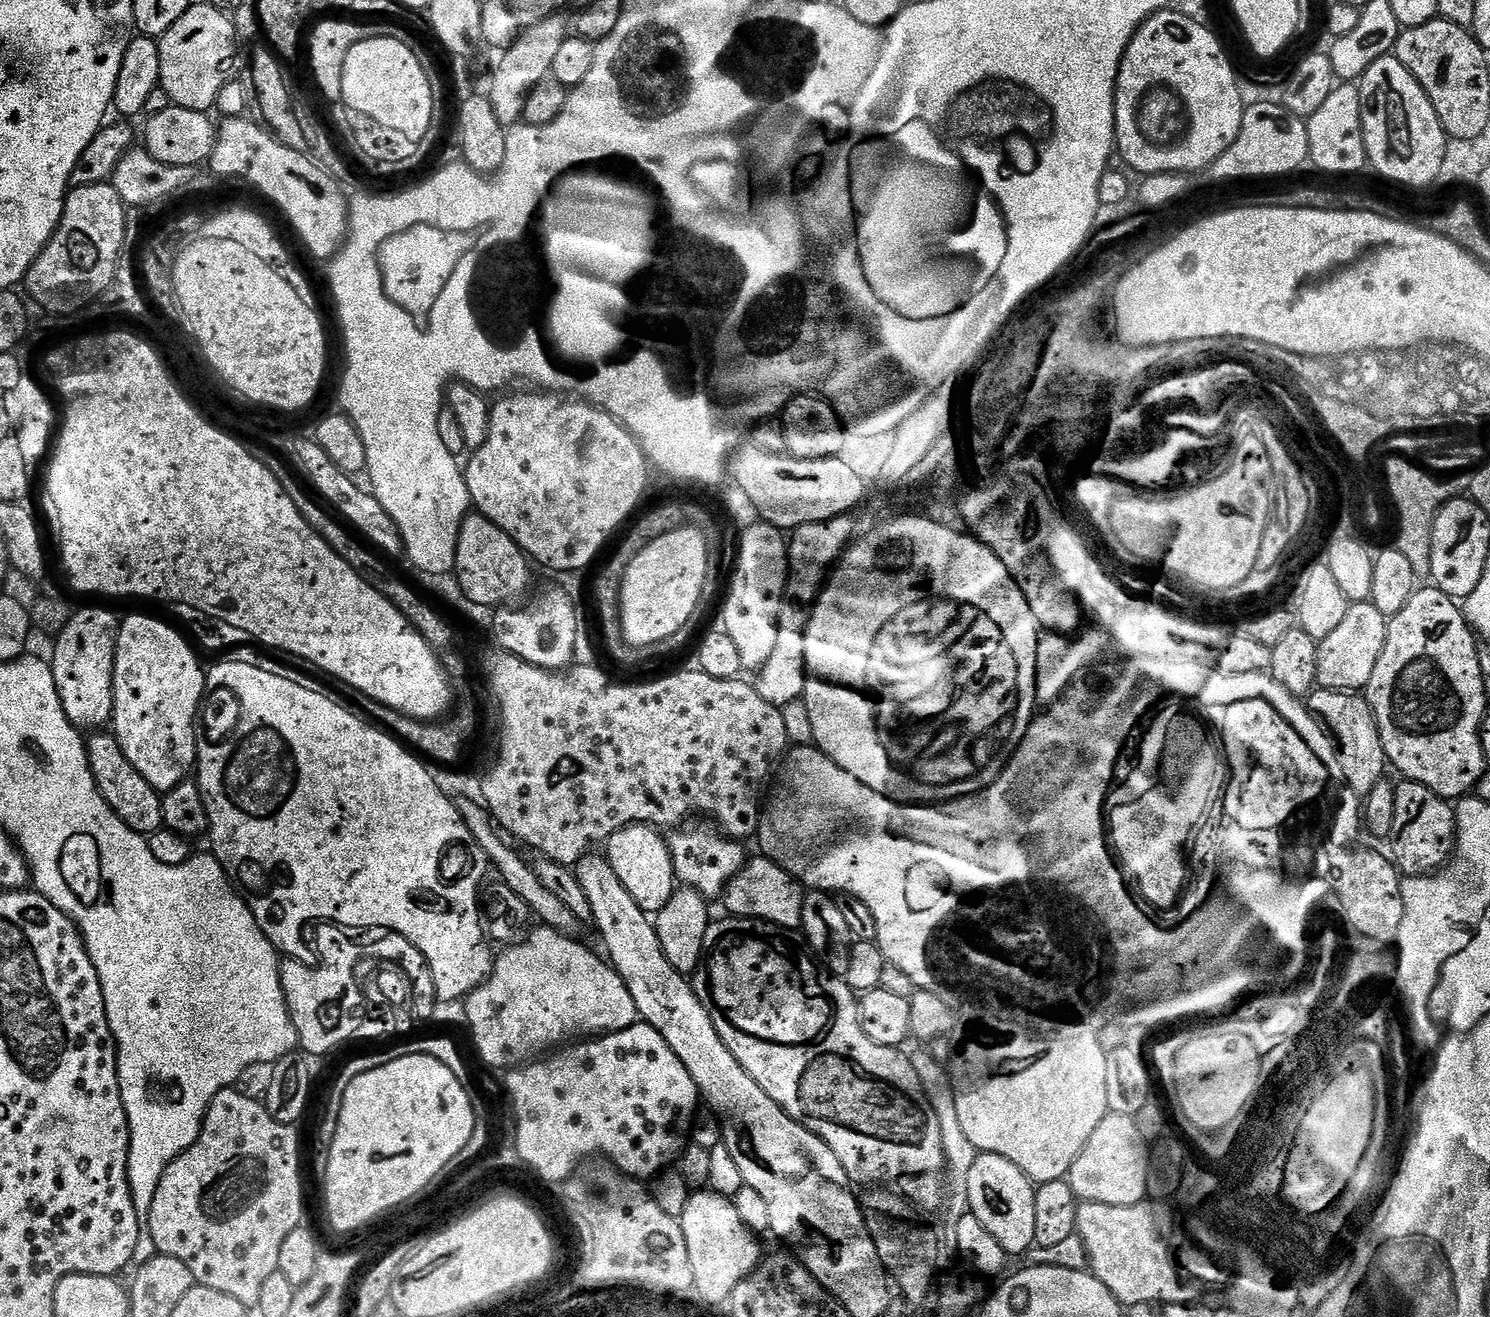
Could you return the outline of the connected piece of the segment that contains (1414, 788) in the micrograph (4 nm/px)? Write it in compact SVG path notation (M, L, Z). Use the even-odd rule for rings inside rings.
M1400 782L1394 788L1394 822L1390 837L1391 859L1405 877L1427 876L1452 859L1456 847L1456 809L1424 785Z

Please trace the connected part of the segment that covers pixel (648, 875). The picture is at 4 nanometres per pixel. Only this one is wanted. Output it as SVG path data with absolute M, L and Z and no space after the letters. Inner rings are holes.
M629 824L606 841L606 859L614 874L618 874L618 882L626 886L630 898L638 902L640 909L649 914L660 912L678 887L665 837L656 832L659 831L655 827L646 824Z

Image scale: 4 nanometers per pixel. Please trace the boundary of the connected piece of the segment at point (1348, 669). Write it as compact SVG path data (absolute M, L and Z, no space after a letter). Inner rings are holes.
M1356 602L1349 606L1346 618L1317 643L1317 685L1330 692L1356 694L1364 690L1386 646L1388 623L1370 602Z

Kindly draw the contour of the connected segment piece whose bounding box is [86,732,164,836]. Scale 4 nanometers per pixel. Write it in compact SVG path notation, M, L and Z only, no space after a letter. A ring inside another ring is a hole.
M108 732L91 733L86 740L88 764L95 778L96 788L116 816L138 836L155 834L163 827L163 806L161 795L132 766L122 754L116 737Z

